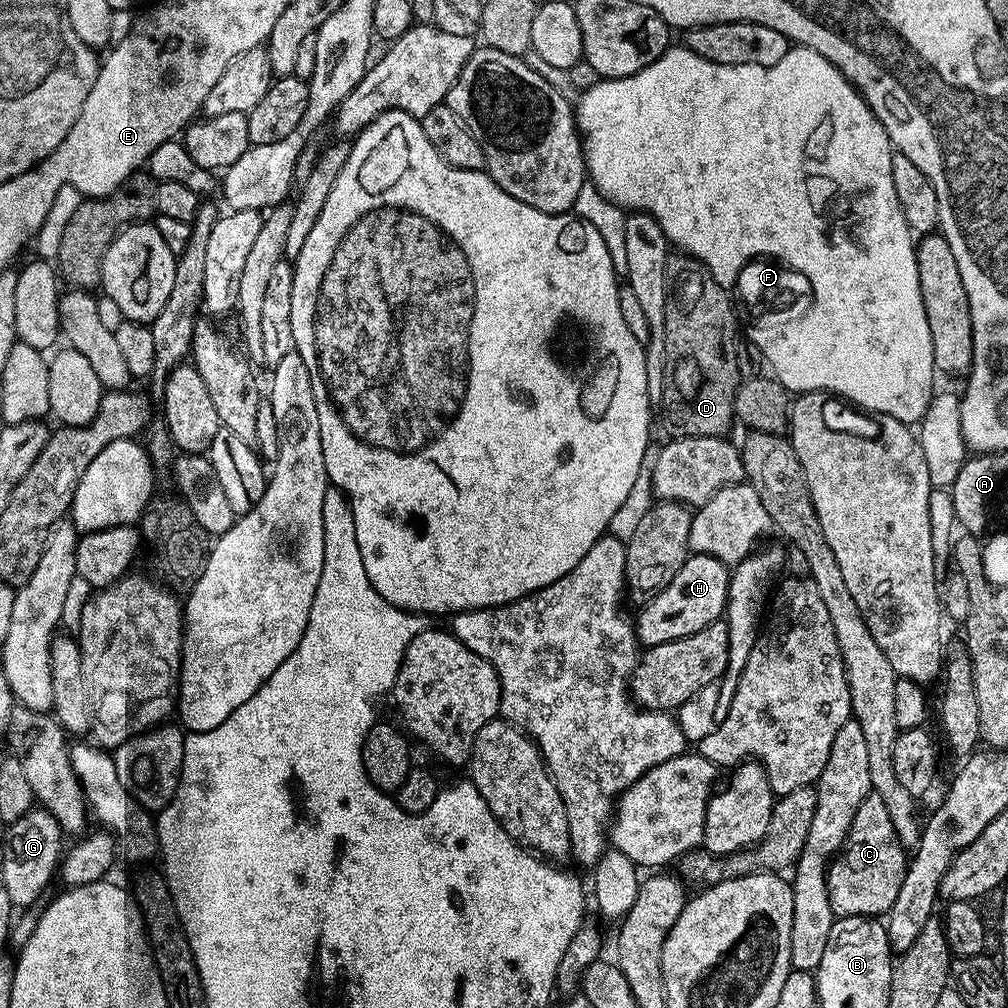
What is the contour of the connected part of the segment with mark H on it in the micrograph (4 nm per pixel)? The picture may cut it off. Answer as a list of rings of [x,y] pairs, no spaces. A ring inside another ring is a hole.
[[[699,554],[689,555],[688,561],[682,566],[682,570],[678,570],[678,574],[674,574],[674,578],[670,578],[668,585],[653,600],[647,601],[641,607],[644,609],[641,610],[640,617],[635,617],[634,620],[637,641],[641,645],[651,646],[677,640],[678,638],[686,638],[690,634],[710,626],[710,622],[721,619],[724,615],[724,607],[728,601],[729,575],[729,565],[724,564],[718,558],[701,556]]]

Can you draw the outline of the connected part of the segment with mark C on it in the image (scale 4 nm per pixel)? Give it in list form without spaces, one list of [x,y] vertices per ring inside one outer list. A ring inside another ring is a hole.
[[[871,791],[862,806],[858,806],[858,814],[854,814],[854,822],[848,837],[844,839],[843,848],[828,865],[828,893],[832,911],[837,917],[883,917],[894,906],[898,890],[902,890],[905,867],[906,849],[894,830],[894,822],[890,822],[886,802]]]

